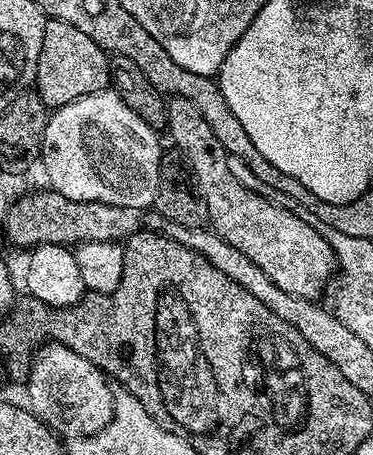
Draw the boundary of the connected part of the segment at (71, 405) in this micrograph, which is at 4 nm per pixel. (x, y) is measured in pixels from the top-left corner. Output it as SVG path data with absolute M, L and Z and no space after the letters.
M61 342L46 343L50 344L33 353L30 375L24 384L30 411L59 437L96 435L114 417L114 392L106 373L88 362L78 348L68 348Z

